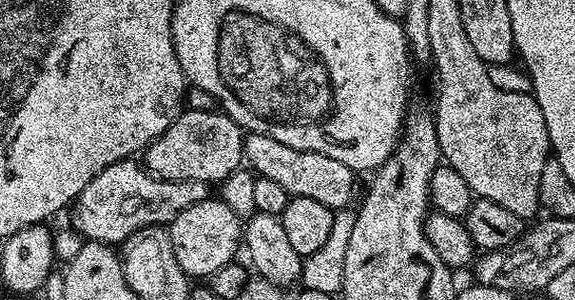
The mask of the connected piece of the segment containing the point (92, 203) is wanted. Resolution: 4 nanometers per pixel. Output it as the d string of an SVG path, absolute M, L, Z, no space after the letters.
M135 158L123 159L114 165L106 165L86 189L74 200L74 226L85 240L93 243L107 243L109 245L123 244L125 239L129 239L136 231L141 231L144 227L154 227L157 225L167 225L182 213L182 209L190 209L198 201L209 198L209 184L201 179L191 179L190 181L170 181L169 179L159 179L153 175L143 162Z

